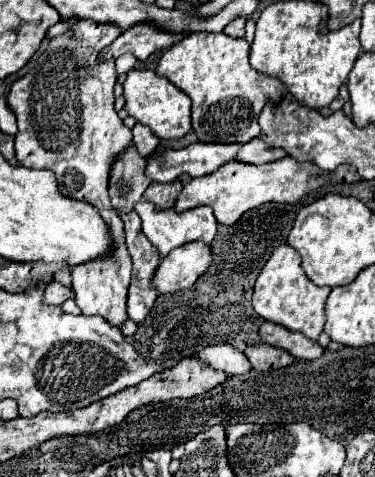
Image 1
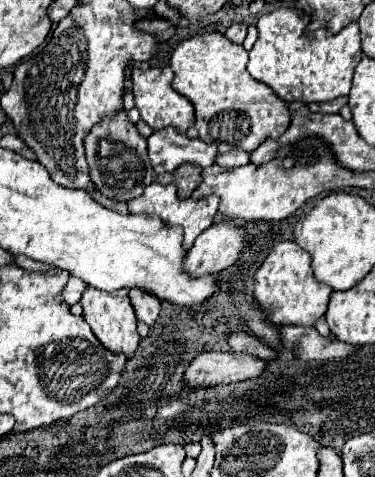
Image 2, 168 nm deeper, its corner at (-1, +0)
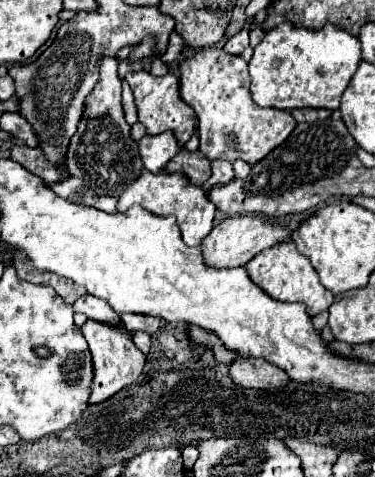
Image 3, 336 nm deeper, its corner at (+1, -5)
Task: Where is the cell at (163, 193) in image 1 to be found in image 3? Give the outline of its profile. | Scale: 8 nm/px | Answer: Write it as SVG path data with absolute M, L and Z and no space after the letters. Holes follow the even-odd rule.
M183 147L183 153L179 153L179 157L173 157L171 163L167 163L167 171L183 171L193 185L203 185L211 177L211 161L203 157L201 151L187 151Z

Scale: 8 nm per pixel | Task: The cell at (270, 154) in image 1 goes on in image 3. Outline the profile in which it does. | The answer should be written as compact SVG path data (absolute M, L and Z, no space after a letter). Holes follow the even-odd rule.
M213 161L211 163L211 167L213 167L213 173L211 173L211 177L205 181L205 185L203 185L203 191L205 193L209 193L209 189L211 187L215 187L215 185L225 185L225 183L229 183L231 179L233 179L233 165L229 163L229 161Z

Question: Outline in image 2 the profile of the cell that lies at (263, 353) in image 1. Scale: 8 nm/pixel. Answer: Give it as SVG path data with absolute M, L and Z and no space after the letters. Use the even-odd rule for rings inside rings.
M235 332L235 334L231 334L231 336L229 336L229 346L231 346L231 350L235 350L235 352L251 354L251 356L263 358L265 362L271 362L273 358L279 356L277 350L267 348L267 344L255 340L255 336L253 336L253 334L247 334L247 332Z

